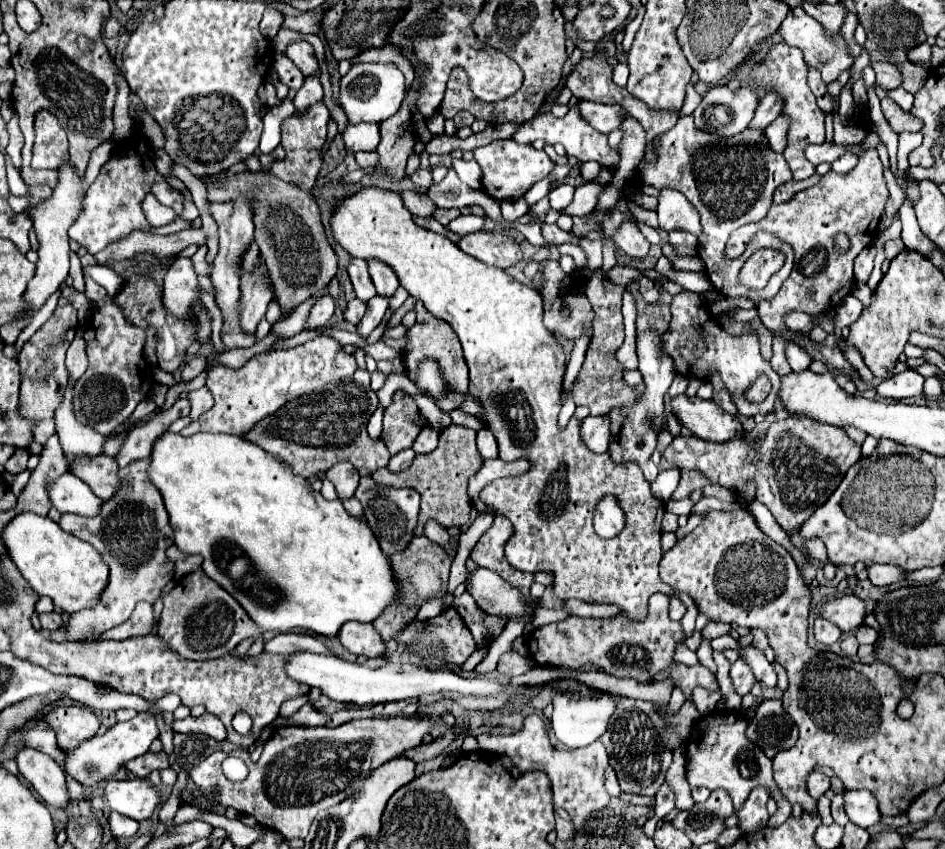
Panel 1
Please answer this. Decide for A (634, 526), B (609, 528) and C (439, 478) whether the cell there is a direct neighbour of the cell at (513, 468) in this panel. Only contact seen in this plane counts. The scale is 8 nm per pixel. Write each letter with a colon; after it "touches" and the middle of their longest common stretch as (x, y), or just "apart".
A: touches (508, 476)
B: apart
C: touches (468, 480)

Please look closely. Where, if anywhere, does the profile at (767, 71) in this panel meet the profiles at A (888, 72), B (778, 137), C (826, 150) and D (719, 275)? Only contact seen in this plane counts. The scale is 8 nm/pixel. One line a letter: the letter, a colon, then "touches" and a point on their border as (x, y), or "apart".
A: apart
B: touches (787, 130)
C: touches (804, 154)
D: touches (788, 165)

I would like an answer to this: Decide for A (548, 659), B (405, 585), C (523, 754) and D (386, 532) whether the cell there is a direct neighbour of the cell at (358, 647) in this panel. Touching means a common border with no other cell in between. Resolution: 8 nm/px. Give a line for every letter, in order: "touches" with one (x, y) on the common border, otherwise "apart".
A: apart
B: touches (378, 632)
C: apart
D: apart

